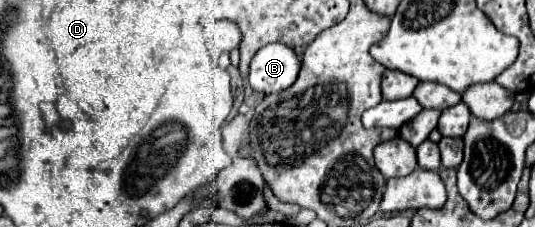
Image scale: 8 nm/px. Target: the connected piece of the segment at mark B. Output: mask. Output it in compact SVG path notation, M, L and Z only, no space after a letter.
M266 45L250 63L248 83L256 93L278 93L288 89L300 73L300 59L294 49L282 45Z

